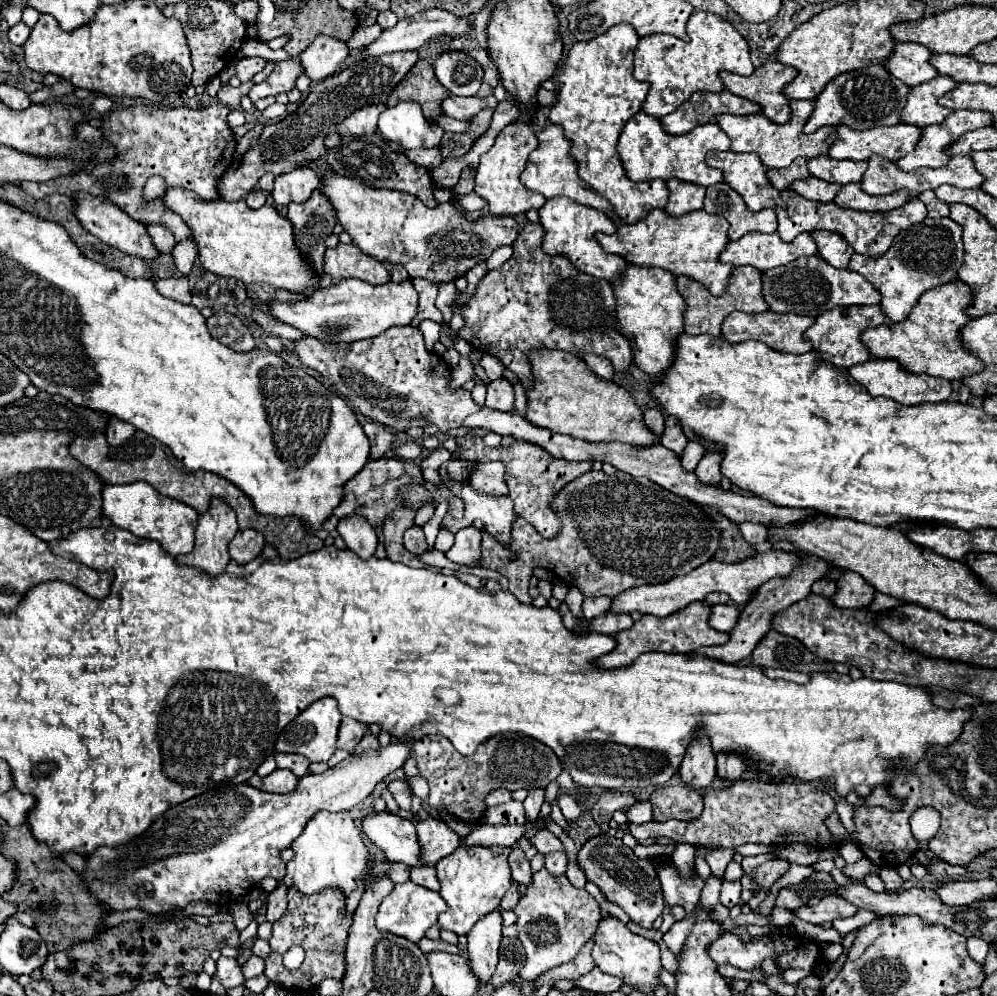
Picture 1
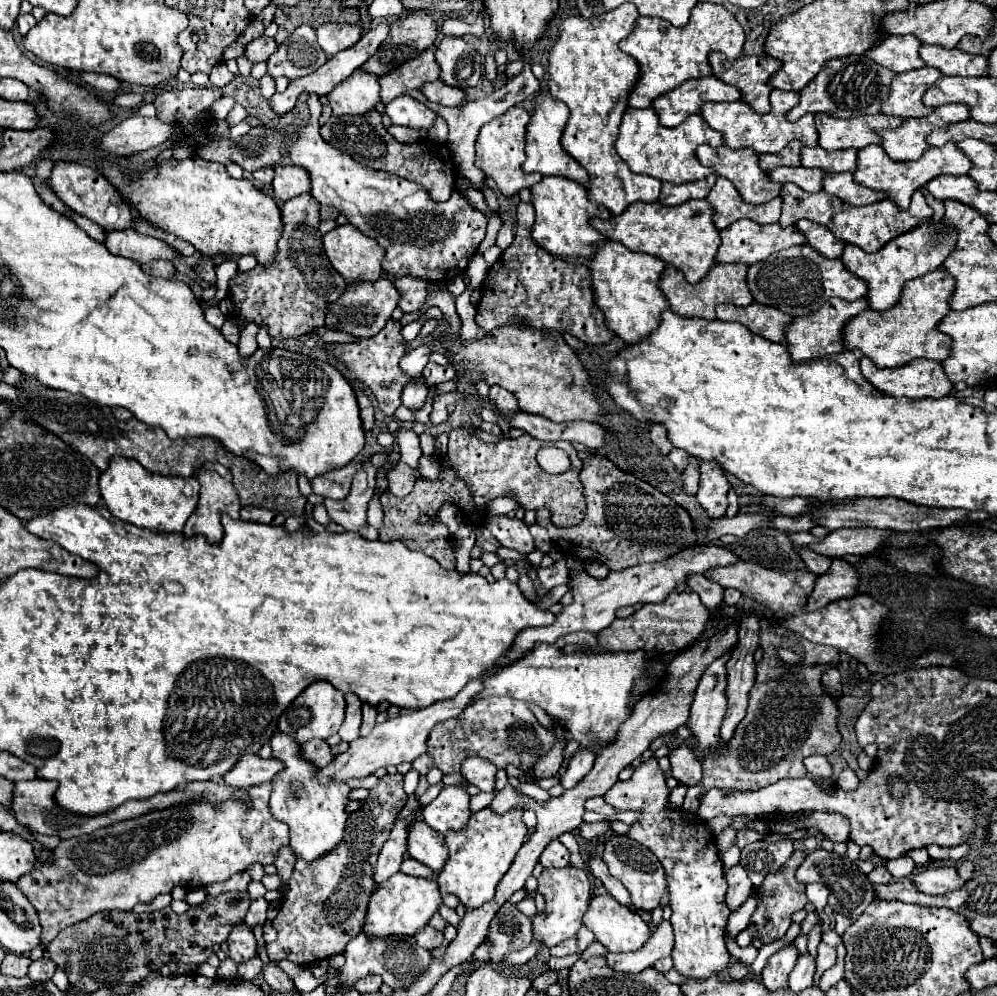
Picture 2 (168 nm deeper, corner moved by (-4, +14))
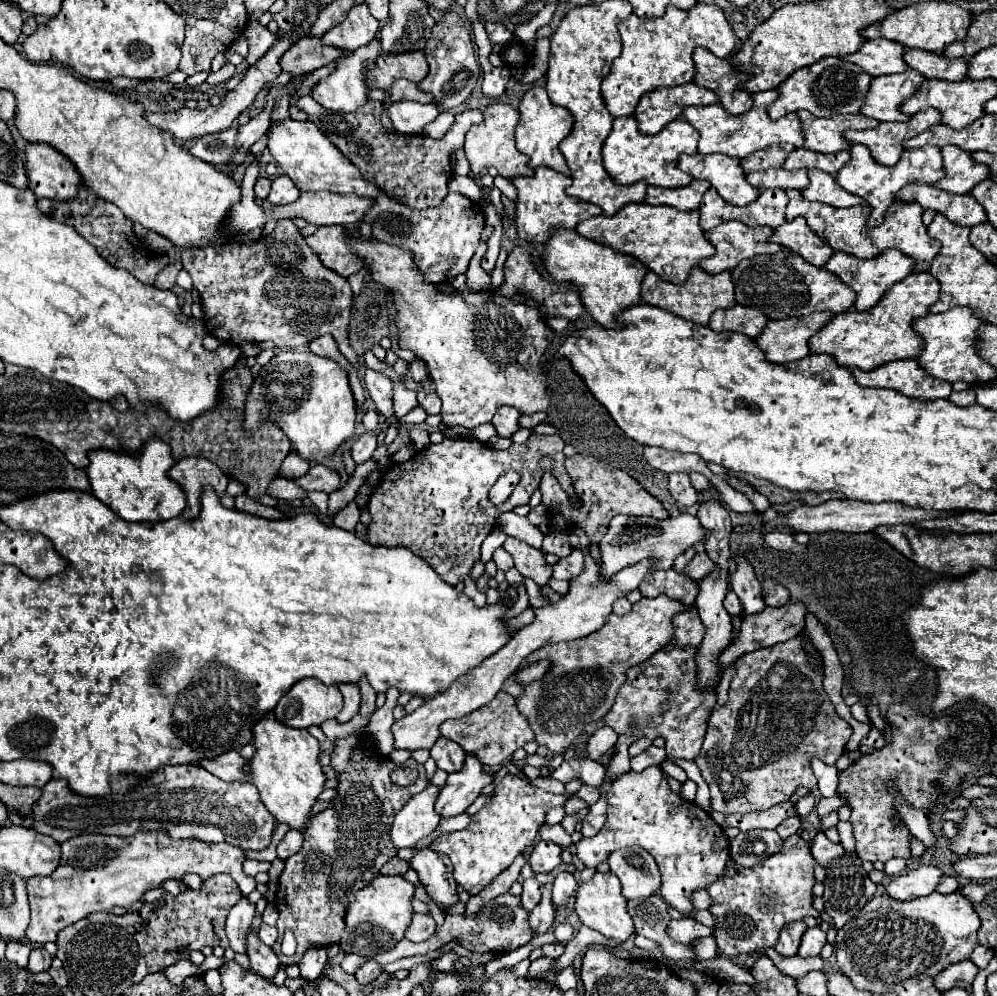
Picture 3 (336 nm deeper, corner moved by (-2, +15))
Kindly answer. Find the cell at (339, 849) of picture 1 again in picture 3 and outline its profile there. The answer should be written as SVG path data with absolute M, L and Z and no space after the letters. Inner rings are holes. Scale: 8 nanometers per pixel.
M269 713L253 727L253 745L257 751L249 759L249 771L263 805L273 813L277 823L285 823L289 829L301 829L303 833L311 819L311 809L327 783L319 765L319 741L305 729L281 725L273 713Z

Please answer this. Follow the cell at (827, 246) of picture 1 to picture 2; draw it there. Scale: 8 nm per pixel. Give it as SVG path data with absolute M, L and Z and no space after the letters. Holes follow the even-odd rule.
M799 220L795 224L795 230L803 232L807 238L807 244L815 248L819 254L823 254L825 258L841 258L845 242L839 242L839 238L835 238L831 230L827 230L825 226L811 220Z

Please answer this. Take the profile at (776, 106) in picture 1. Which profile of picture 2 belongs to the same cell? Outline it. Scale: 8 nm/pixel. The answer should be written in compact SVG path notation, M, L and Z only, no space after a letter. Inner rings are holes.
M711 52L709 64L713 68L713 76L725 84L735 86L741 92L741 100L749 104L757 114L765 114L767 110L771 110L771 86L767 82L771 74L781 66L779 60L767 56L739 56L727 70L725 56L719 52Z

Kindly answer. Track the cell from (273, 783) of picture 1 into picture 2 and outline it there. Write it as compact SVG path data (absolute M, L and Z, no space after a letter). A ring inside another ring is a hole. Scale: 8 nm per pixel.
M243 754L237 764L223 776L223 780L235 788L251 788L271 782L281 768L283 764L279 760L263 760L257 754Z

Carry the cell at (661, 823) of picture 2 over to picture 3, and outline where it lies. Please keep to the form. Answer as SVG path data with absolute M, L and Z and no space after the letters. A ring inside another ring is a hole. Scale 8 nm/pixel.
M661 767L645 771L629 771L617 777L607 793L607 821L595 837L583 837L575 843L575 855L585 867L597 867L615 849L637 843L649 851L661 871L661 897L683 917L693 917L695 907L691 895L697 889L707 889L723 877L729 861L729 843L723 829L695 803L681 799L671 791Z

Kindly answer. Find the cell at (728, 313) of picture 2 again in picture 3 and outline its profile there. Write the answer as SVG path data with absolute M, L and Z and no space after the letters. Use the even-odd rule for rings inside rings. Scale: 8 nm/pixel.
M735 305L733 309L715 311L709 321L709 327L713 331L727 331L727 329L739 331L739 333L745 333L747 337L755 339L761 335L761 331L765 329L767 323L769 323L769 319L765 317L765 313L761 313L761 309Z

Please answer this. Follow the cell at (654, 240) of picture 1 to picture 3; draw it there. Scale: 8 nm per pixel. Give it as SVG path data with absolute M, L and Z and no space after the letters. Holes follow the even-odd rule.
M629 203L621 207L621 211L617 211L613 217L599 215L581 221L577 231L587 239L605 243L615 251L637 257L669 283L685 283L689 271L701 259L713 257L715 253L715 247L707 241L703 229L699 227L699 211L679 211L665 205Z

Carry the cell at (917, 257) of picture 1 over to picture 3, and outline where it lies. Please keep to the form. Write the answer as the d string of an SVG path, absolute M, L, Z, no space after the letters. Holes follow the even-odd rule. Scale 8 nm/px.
M885 249L885 253L879 253L879 257L875 257L875 259L857 259L851 253L837 253L835 251L831 255L831 259L827 261L825 269L835 273L843 283L847 283L857 293L855 309L867 311L879 303L879 299L883 297L883 293L889 287L893 287L895 283L899 283L901 279L911 275L915 271L915 265L917 263L911 257L905 257L905 253L901 253L899 249Z

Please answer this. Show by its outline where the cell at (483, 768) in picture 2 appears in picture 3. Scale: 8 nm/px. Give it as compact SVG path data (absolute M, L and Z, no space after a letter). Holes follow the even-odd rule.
M439 737L431 749L431 757L435 759L439 769L443 769L447 773L455 773L465 765L467 753L457 743L453 743L445 737Z

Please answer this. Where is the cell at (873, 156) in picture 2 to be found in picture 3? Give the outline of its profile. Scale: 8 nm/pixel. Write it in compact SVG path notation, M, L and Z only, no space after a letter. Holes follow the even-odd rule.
M853 145L853 149L849 153L851 153L851 159L841 167L837 181L843 189L863 197L873 207L873 211L869 215L869 223L867 223L869 227L877 227L885 221L885 209L889 209L889 205L893 203L893 197L897 197L901 187L915 183L915 181L937 183L941 177L945 177L945 167L941 161L941 149L937 149L937 147L905 149L899 163L893 167L885 167L885 165L873 161L873 157L871 157L869 149L865 149L865 145Z

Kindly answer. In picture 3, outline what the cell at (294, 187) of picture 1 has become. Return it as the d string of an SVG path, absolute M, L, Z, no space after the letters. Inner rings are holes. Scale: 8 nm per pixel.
M279 175L279 177L273 181L271 193L269 193L267 199L269 199L273 205L285 205L285 203L297 201L299 195L301 195L301 193L299 193L297 185L291 181L291 177L289 177L289 175Z

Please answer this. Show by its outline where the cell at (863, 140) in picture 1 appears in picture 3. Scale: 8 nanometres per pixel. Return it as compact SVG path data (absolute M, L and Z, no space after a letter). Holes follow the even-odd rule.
M805 111L797 113L805 129L805 149L817 153L837 153L841 149L851 149L851 141L845 139L847 129L873 129L879 121L861 115L837 115L829 119L817 119Z

